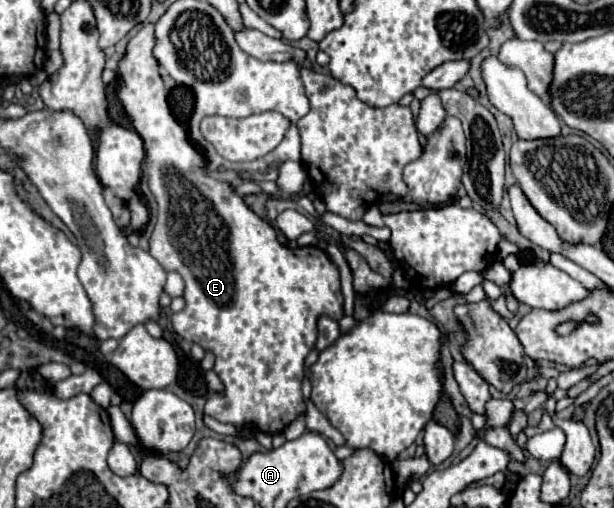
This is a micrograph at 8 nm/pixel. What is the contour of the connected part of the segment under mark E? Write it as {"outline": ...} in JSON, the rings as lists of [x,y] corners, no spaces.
{"outline":[[[143,25],[127,43],[119,61],[117,99],[127,119],[145,143],[147,187],[153,193],[159,213],[149,237],[151,257],[169,273],[177,271],[185,281],[185,309],[173,313],[171,323],[179,337],[197,343],[215,355],[215,373],[225,385],[223,395],[213,395],[205,413],[221,423],[243,425],[257,423],[257,429],[273,435],[281,433],[303,409],[303,361],[317,339],[317,321],[321,315],[339,321],[343,317],[343,293],[339,269],[317,245],[287,247],[279,243],[275,229],[257,217],[235,191],[233,185],[209,175],[203,153],[191,143],[187,131],[175,121],[167,103],[167,89],[159,75],[159,61],[153,55],[155,25]]]}

